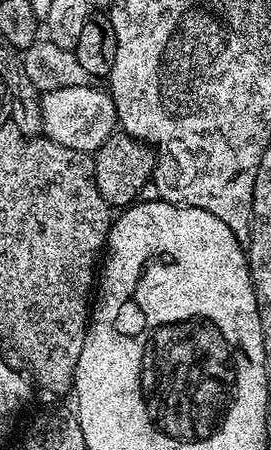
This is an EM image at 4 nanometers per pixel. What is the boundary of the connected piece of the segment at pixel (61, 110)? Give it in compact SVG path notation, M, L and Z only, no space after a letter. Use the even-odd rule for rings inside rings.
M94 85L44 92L41 96L41 130L44 138L55 141L59 145L67 145L67 149L97 152L103 141L107 141L107 137L111 137L119 127L112 95L102 88L100 91L99 87Z

